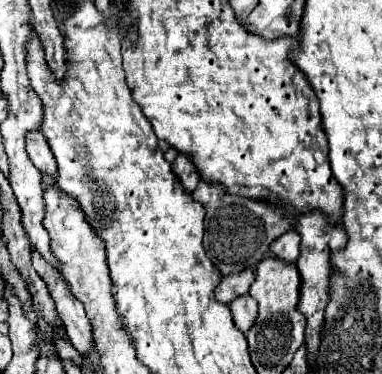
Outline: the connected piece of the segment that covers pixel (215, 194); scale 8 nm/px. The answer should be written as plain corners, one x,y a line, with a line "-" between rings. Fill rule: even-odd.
199,182
191,198
203,204
205,208
203,248
207,250
207,256
211,256
211,262
223,276
241,272
245,268
255,268
265,258
269,244
281,234
285,234
293,224
293,218
287,210
273,208
263,200
249,200
243,196
227,194
225,188
217,184

